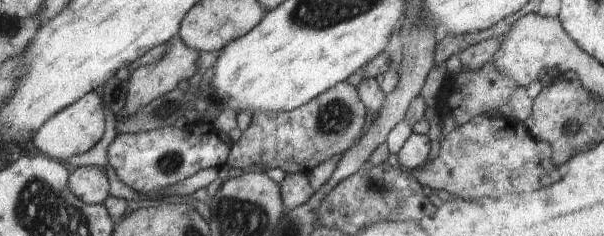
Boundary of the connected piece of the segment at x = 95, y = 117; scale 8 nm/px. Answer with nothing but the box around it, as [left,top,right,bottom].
[34,92,106,159]

